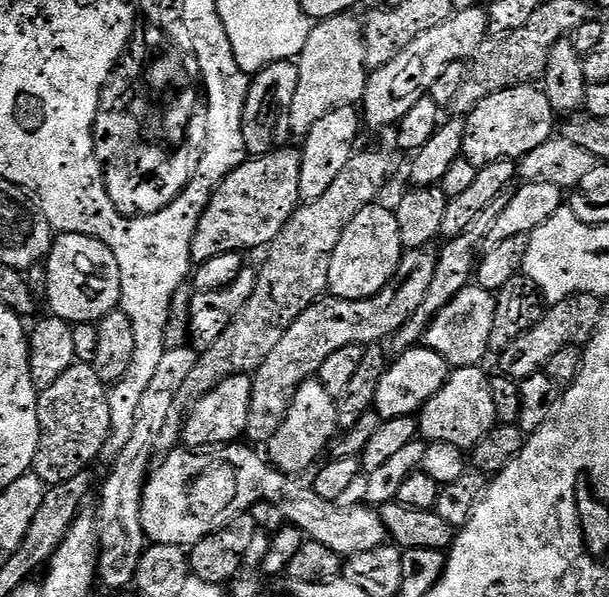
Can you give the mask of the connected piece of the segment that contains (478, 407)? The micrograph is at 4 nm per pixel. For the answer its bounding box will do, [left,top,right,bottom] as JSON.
[417,366,497,449]

